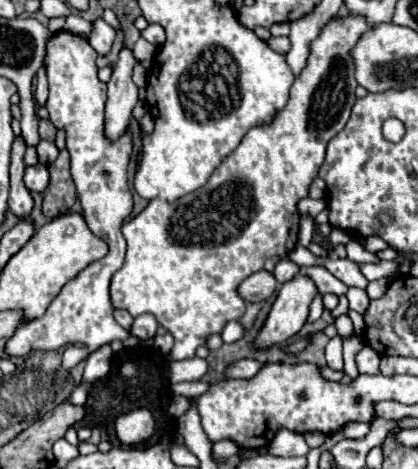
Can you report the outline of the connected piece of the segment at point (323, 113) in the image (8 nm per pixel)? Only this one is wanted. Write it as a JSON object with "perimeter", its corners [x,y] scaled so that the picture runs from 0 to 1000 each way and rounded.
{"perimeter":[[[847,34],[789,43],[789,51],[742,98],[732,154],[708,166],[684,230],[656,252],[651,264],[603,273],[584,290],[579,307],[469,409],[455,409],[421,431],[368,422],[330,461],[292,478],[306,533],[297,567],[268,588],[263,601],[268,652],[306,661],[316,674],[349,665],[368,670],[378,687],[416,716],[416,768],[459,763],[469,742],[493,733],[502,712],[526,712],[541,687],[569,682],[589,661],[589,644],[569,627],[574,601],[627,576],[636,550],[689,550],[694,533],[708,525],[718,473],[713,431],[737,418],[737,401],[775,345],[785,299],[823,273],[852,217],[847,192],[856,179],[847,179],[847,145],[837,145],[837,119],[828,119],[828,111],[837,111],[837,94],[847,94],[847,85],[856,85],[856,77],[880,60],[885,55],[871,43],[847,43]]]}

